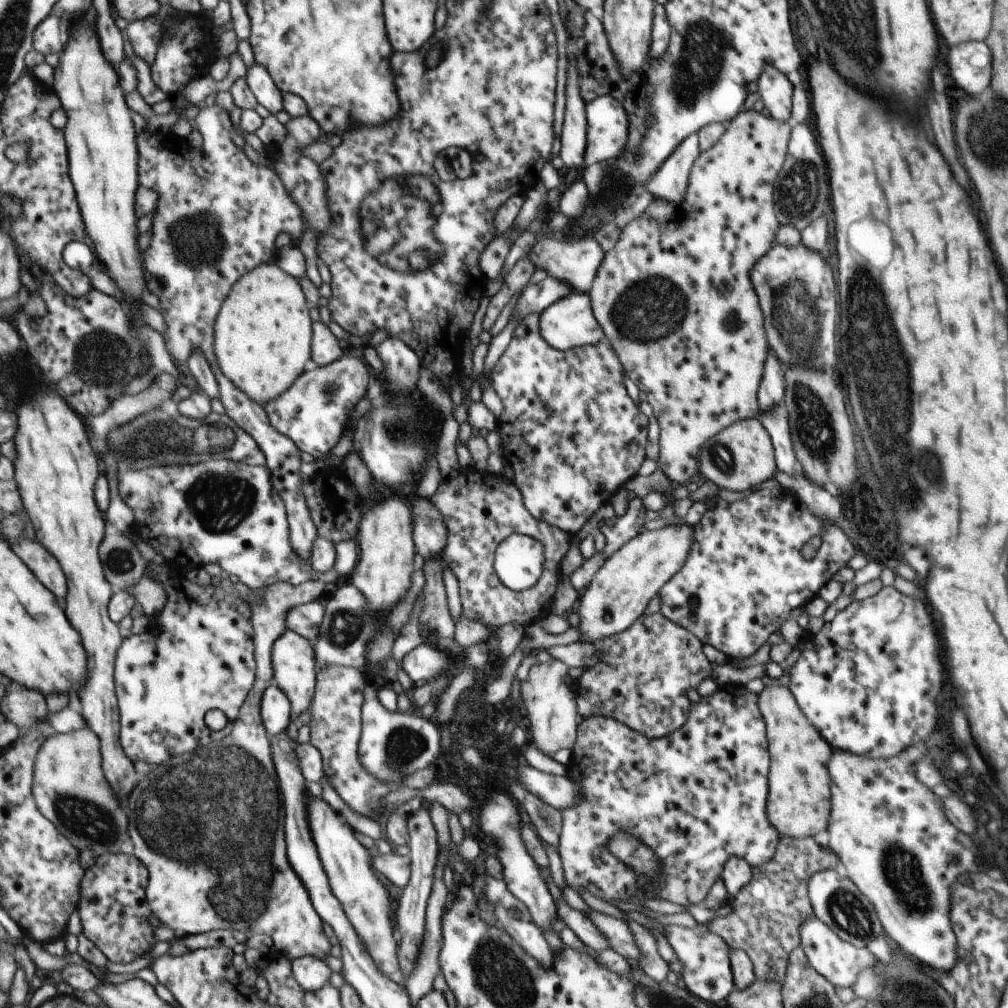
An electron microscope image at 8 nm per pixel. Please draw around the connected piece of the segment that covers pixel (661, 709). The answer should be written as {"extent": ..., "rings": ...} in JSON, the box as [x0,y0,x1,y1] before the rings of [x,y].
{"extent":[575,612,711,739],"rings":[[[660,612],[643,614],[633,622],[629,629],[603,637],[597,644],[600,657],[593,666],[582,669],[578,683],[575,702],[581,720],[589,717],[609,717],[630,727],[636,733],[647,738],[658,739],[667,737],[689,718],[690,708],[687,700],[687,690],[696,686],[697,674],[705,674],[705,679],[711,679],[711,665],[701,651],[702,642],[684,627],[671,622]]]}

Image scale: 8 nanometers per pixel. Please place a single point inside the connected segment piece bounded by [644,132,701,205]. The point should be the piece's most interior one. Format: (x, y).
(669, 182)

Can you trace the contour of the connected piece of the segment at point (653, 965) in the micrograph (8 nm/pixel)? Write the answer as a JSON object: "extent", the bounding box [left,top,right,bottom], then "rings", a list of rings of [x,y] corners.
{"extent":[626,921,668,982],"rings":[[[627,921],[626,925],[633,937],[633,942],[638,946],[639,968],[648,976],[651,976],[655,982],[661,982],[665,979],[668,968],[665,961],[659,957],[655,938],[646,927],[633,921]]]}

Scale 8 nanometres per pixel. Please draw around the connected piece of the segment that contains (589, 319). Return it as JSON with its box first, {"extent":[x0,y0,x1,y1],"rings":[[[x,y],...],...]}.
{"extent":[537,293,605,351],"rings":[[[569,293],[556,300],[537,315],[537,332],[554,348],[564,351],[573,347],[594,345],[605,338],[602,327],[596,321],[591,298],[586,293]]]}

